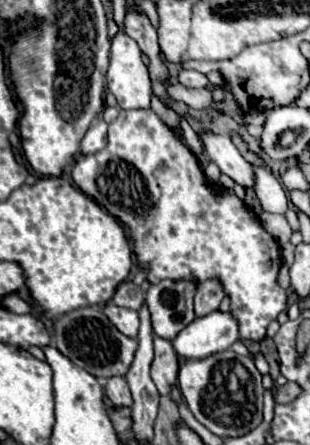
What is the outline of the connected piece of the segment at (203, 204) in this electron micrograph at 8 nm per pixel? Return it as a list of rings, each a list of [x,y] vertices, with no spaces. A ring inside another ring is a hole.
[[[122,109],[118,119],[108,125],[108,145],[94,155],[80,157],[74,163],[72,179],[88,197],[130,229],[132,251],[138,269],[148,271],[148,283],[154,285],[164,279],[196,283],[206,279],[220,281],[224,293],[230,297],[232,317],[238,321],[242,339],[262,341],[268,323],[274,321],[280,311],[286,311],[286,291],[276,281],[282,265],[276,239],[232,189],[216,187],[206,179],[196,155],[182,141],[182,129],[170,129],[152,109]]]

